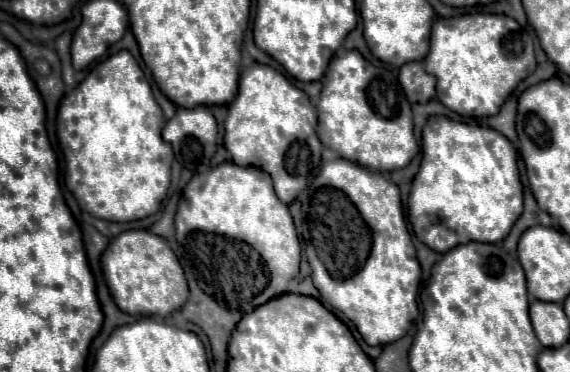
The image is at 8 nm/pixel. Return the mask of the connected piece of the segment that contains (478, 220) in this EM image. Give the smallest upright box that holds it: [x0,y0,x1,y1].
[409,116,523,252]

